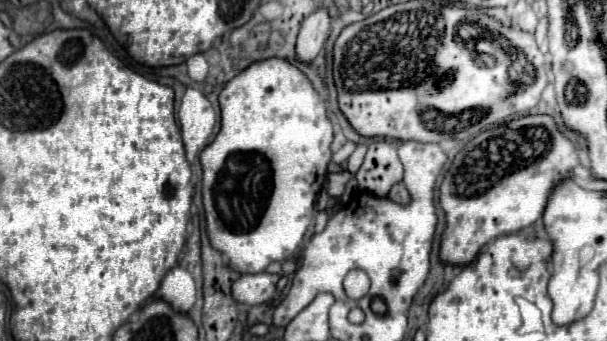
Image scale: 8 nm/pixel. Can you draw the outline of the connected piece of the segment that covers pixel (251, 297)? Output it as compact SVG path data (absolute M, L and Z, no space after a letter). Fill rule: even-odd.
M242 274L232 286L232 294L236 296L236 302L240 300L246 306L256 306L270 300L276 294L278 280L280 274Z

